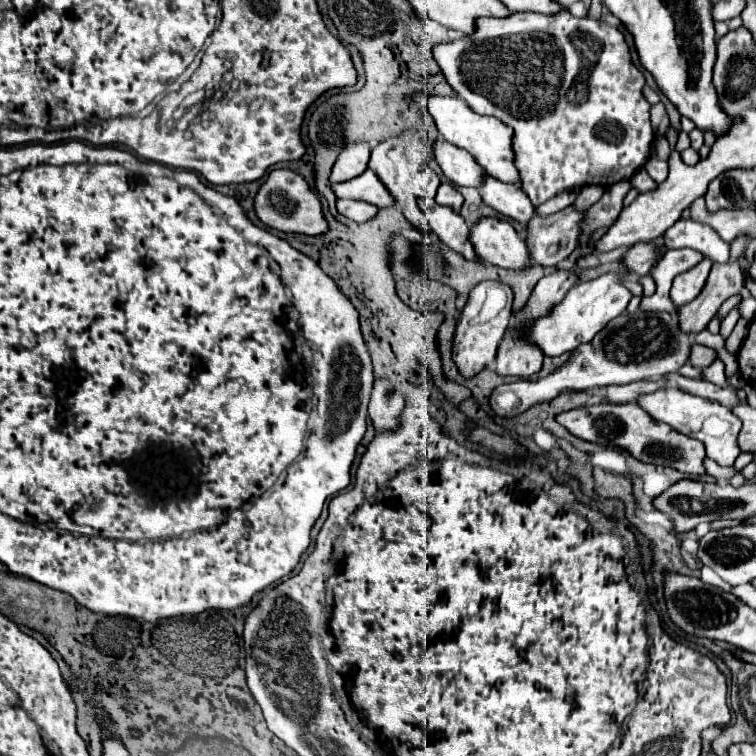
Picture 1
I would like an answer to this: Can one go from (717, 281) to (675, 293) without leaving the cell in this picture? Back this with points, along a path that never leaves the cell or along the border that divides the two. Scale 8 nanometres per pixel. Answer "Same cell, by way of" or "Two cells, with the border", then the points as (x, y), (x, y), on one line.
Two cells, with the border (676, 306), (688, 304), (688, 302), (692, 302), (700, 294), (702, 288), (706, 285), (713, 262)

